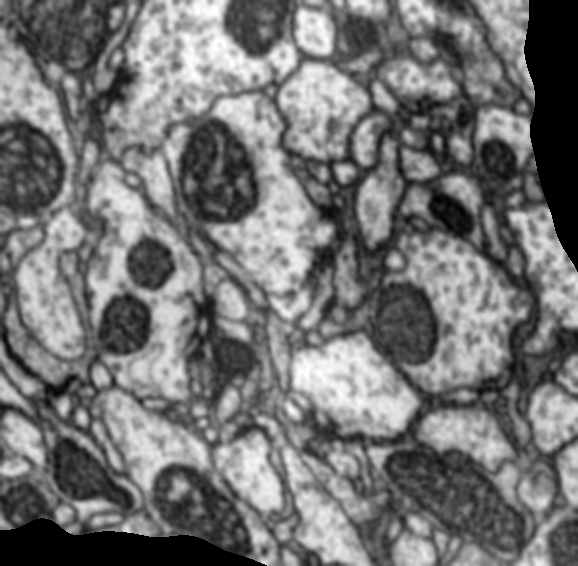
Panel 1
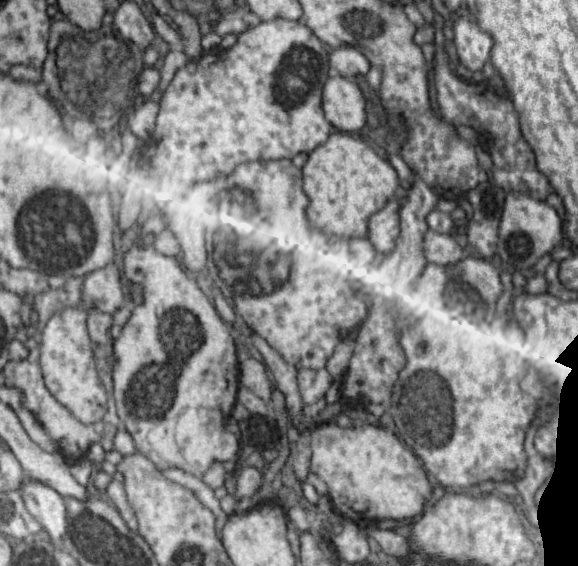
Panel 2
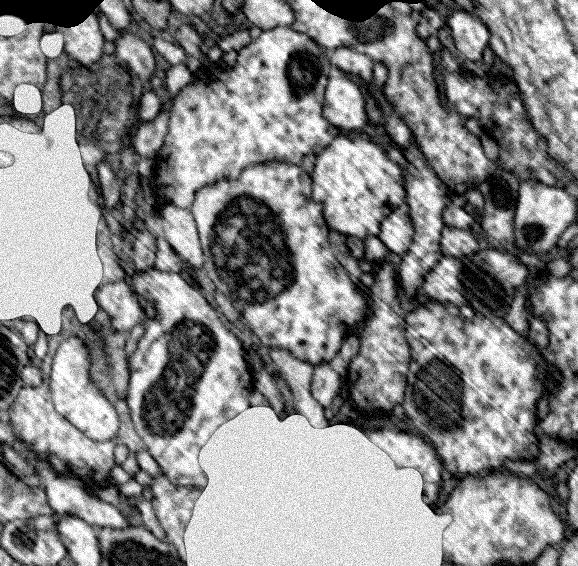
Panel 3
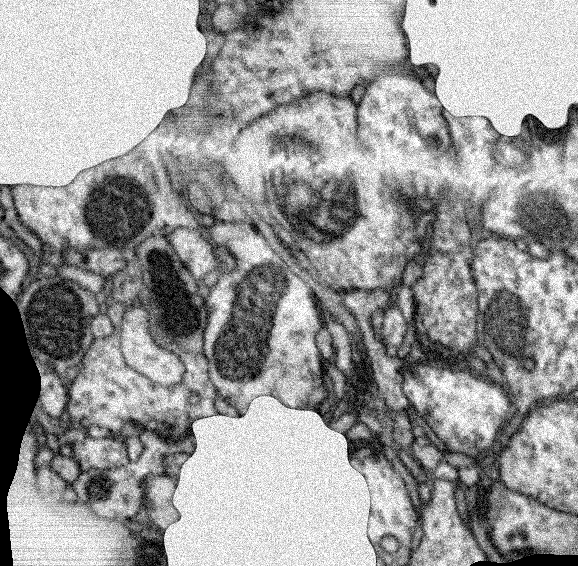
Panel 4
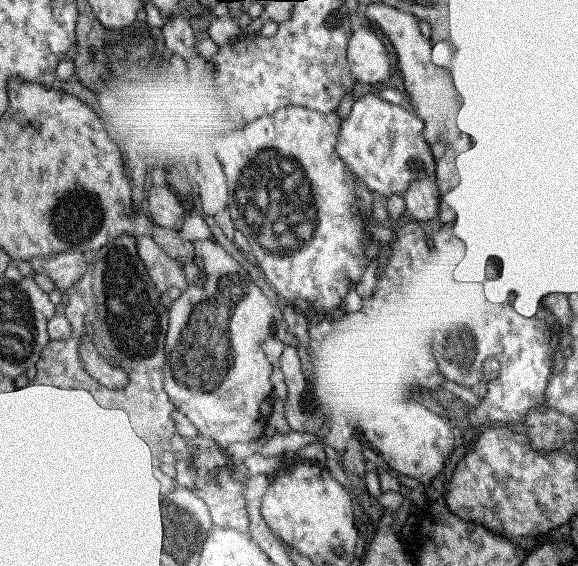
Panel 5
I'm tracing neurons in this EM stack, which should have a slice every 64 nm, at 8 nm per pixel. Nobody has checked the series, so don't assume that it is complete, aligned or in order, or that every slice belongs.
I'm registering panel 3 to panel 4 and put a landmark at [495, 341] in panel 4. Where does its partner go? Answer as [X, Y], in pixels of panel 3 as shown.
[426, 406]

